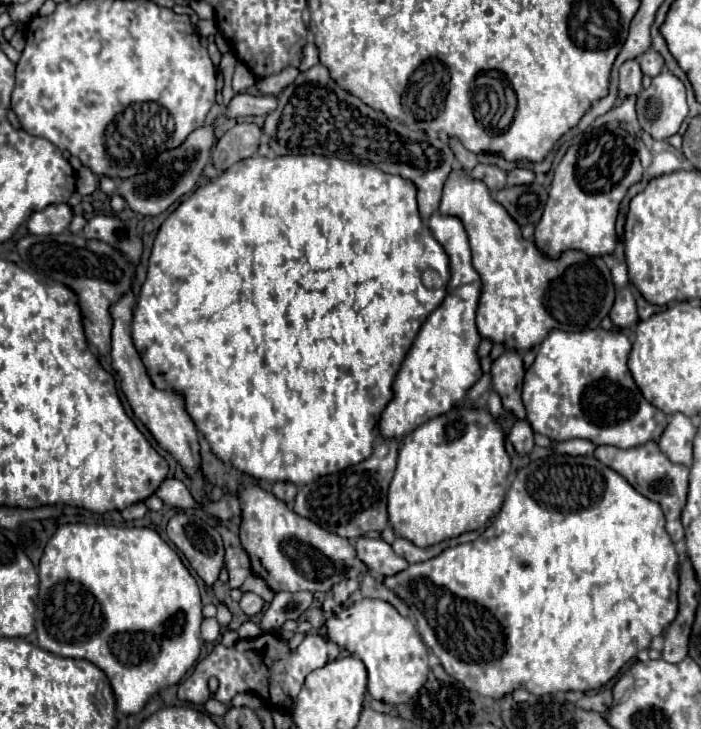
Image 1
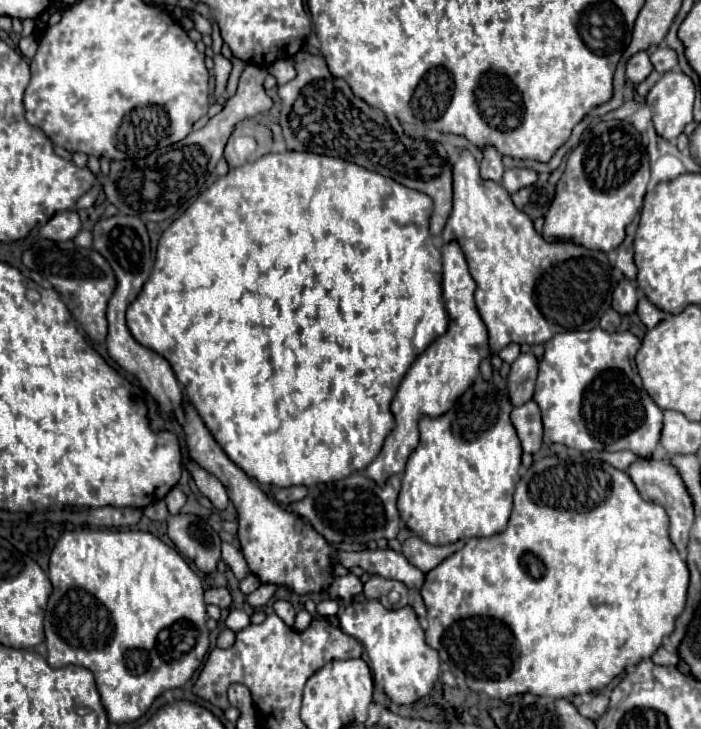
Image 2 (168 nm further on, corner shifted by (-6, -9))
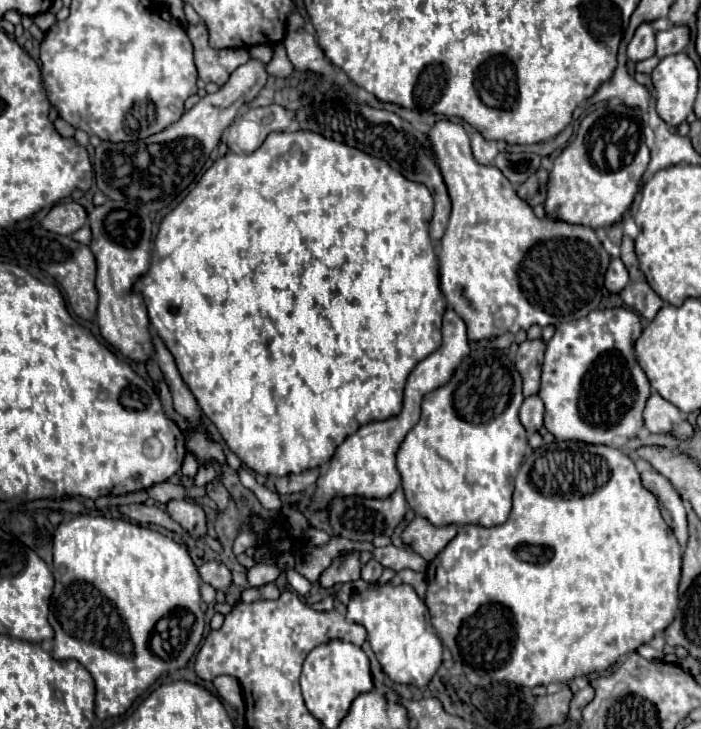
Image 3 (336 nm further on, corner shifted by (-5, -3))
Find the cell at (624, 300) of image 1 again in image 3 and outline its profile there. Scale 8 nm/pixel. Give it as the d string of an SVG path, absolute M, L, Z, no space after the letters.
M612 259L610 267L608 267L608 273L606 273L604 287L610 293L620 293L628 283L630 283L630 277L628 277L628 271L626 271L624 263L620 259Z

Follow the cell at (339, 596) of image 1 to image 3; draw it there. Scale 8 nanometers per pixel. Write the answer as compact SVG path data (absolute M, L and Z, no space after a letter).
M350 553L346 557L334 559L332 565L320 575L318 583L324 589L332 589L338 583L348 583L348 581L358 581L360 579L360 561L358 553Z

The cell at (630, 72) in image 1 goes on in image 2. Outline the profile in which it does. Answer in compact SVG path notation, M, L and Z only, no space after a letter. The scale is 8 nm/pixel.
M639 51L639 53L635 53L635 55L629 59L629 63L627 63L627 77L629 77L635 85L639 85L639 83L651 73L651 69L653 69L653 65L651 65L651 61L649 61L649 53L647 53L647 51Z

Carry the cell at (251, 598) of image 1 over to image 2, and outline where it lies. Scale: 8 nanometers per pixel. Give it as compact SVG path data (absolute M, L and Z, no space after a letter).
M261 583L255 591L251 591L247 595L247 603L253 607L253 609L259 609L263 605L267 605L267 601L273 597L273 593L277 591L277 585L267 585L267 583Z

